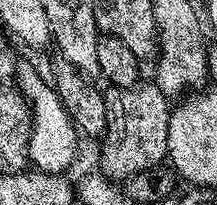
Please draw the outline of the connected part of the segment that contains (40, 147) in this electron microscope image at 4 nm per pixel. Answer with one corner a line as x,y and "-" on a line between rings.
19,61
16,71
16,86
30,107
31,136
28,155
33,169
43,174
62,174
74,162
78,154
79,131
76,129
70,114
64,108
60,96
54,91
53,85
38,75
38,70
30,62

